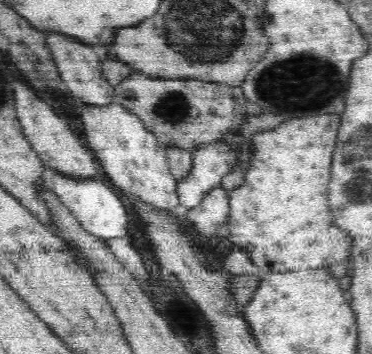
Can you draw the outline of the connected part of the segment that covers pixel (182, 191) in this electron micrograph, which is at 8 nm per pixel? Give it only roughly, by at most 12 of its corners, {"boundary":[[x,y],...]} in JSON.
{"boundary":[[223,141],[193,153],[191,171],[177,182],[185,209],[199,206],[240,151]]}

